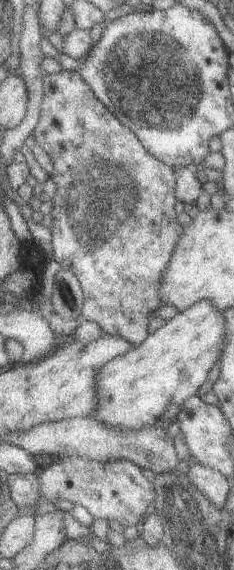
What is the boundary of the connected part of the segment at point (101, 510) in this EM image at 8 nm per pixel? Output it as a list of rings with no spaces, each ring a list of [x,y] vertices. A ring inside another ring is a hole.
[[[62,456],[55,458],[55,463],[41,471],[43,483],[41,499],[38,501],[51,504],[52,506],[59,499],[72,501],[74,504],[86,506],[96,519],[108,519],[108,521],[119,521],[126,528],[140,527],[140,521],[146,517],[152,503],[156,503],[158,492],[153,481],[150,481],[144,473],[144,468],[130,460],[110,460],[107,464],[96,460],[81,458],[78,456]]]

